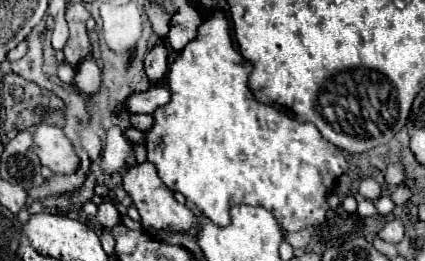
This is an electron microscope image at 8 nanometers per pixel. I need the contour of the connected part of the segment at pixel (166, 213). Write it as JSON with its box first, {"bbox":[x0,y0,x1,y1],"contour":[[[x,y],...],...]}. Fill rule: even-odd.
{"bbox":[122,162,198,234],"contour":[[[142,162],[142,164],[134,164],[128,166],[122,174],[122,186],[124,190],[130,194],[134,206],[138,208],[140,216],[142,216],[142,226],[148,234],[154,234],[162,228],[170,228],[170,230],[188,230],[190,234],[196,234],[196,226],[198,226],[198,216],[194,212],[190,212],[186,206],[178,204],[174,198],[174,192],[158,178],[156,166],[152,162]]]}

